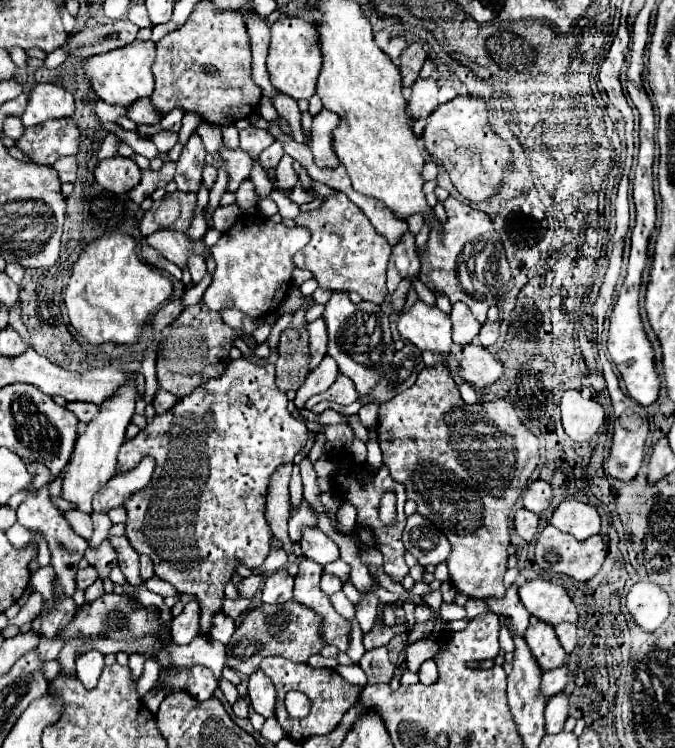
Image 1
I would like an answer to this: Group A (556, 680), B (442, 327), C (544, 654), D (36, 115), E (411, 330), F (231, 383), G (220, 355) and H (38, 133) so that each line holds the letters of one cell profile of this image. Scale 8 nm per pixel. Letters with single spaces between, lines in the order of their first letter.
A
B E
C
D
F
G
H

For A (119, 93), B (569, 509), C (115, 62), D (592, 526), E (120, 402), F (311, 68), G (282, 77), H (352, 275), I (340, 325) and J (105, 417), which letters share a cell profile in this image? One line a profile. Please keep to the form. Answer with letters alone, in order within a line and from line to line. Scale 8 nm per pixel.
A C
B D
E J
F G
H
I

